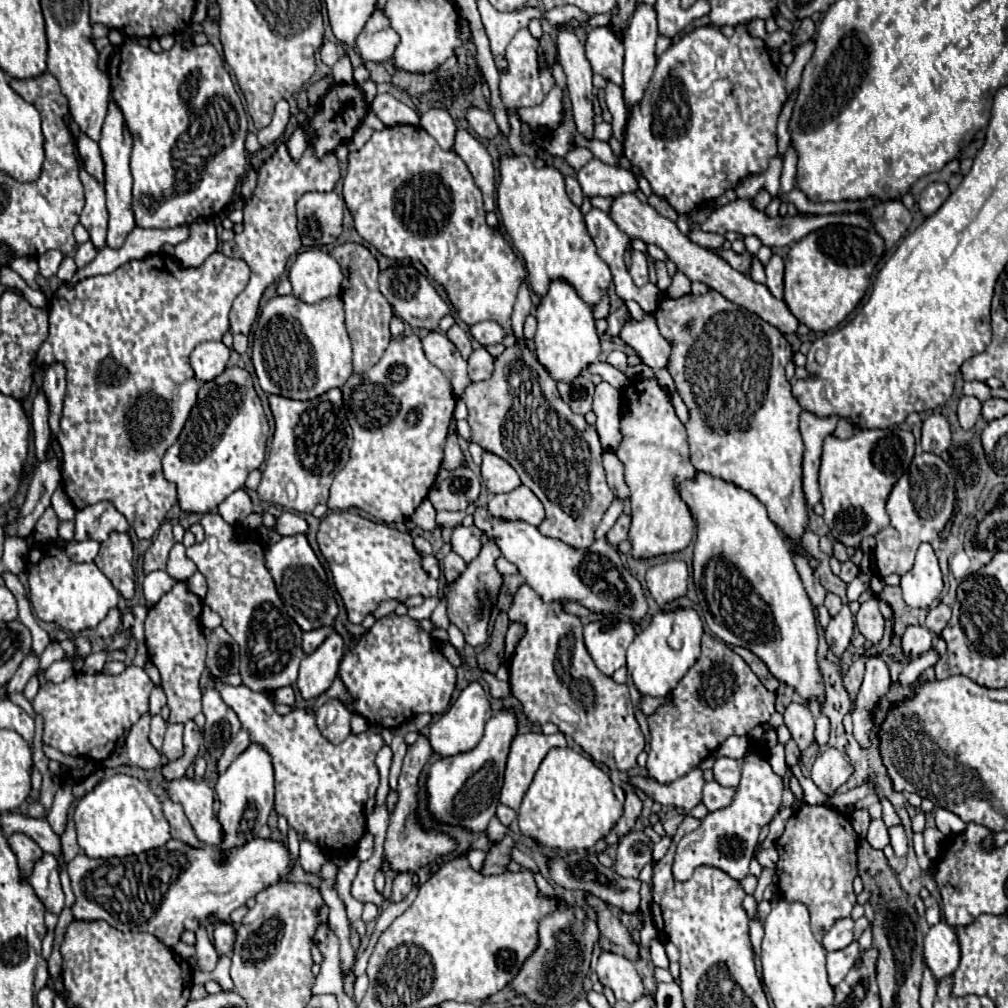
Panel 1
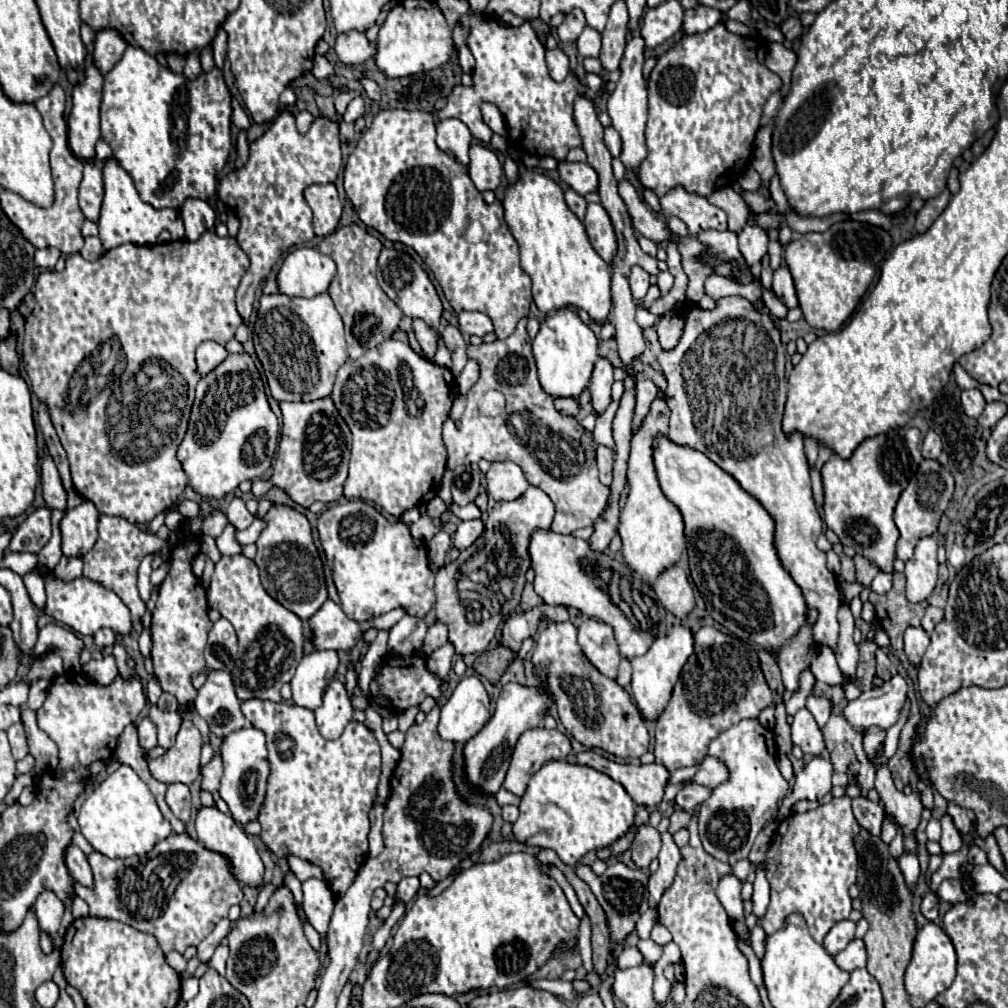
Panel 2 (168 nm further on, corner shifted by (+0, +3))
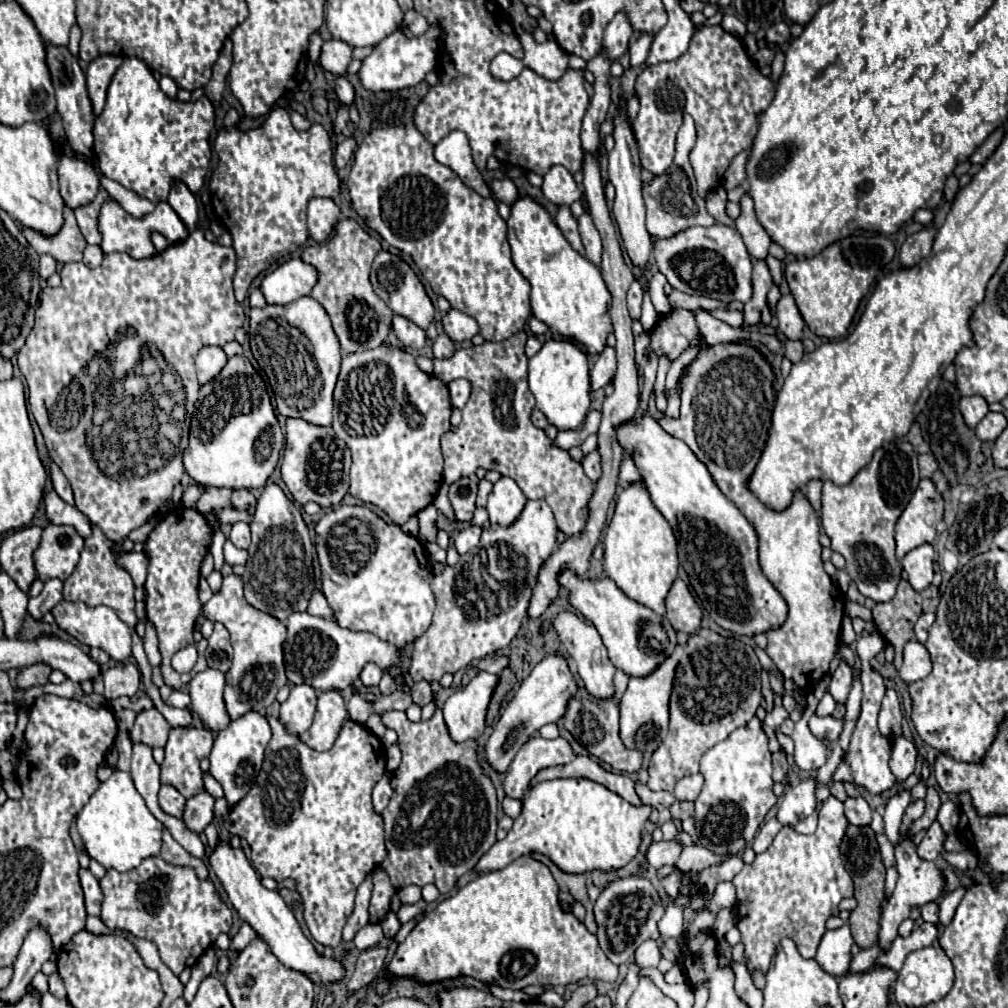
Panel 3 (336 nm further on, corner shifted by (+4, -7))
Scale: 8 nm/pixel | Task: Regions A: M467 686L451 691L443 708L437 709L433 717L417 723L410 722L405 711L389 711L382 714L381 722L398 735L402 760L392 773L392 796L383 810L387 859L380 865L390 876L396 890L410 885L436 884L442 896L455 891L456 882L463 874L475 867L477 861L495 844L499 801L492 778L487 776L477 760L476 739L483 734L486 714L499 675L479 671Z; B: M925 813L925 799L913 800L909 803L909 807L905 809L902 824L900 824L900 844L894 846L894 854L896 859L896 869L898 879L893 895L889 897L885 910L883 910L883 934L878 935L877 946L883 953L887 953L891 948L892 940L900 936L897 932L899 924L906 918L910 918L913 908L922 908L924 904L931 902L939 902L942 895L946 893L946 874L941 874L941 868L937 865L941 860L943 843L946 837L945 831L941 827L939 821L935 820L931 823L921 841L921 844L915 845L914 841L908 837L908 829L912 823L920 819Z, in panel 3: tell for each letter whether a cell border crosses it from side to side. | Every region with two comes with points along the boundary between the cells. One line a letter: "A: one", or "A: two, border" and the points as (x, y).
A: two, border (441, 709), (448, 733), (456, 742), (465, 741), (469, 738), (475, 739)
B: two, border (916, 846), (915, 851), (921, 858), (938, 862)

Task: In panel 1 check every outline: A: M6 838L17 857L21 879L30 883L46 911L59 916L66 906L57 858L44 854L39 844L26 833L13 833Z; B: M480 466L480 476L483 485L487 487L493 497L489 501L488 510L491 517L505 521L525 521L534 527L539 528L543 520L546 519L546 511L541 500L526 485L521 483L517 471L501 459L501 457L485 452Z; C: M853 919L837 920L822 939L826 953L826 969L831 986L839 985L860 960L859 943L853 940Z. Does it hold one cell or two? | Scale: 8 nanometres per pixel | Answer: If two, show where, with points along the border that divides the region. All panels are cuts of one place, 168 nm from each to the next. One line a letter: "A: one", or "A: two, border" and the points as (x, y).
A: two, border (43, 853), (34, 864), (28, 880)
B: two, border (521, 484), (509, 492), (493, 496)
C: two, border (854, 940), (843, 948), (828, 952)

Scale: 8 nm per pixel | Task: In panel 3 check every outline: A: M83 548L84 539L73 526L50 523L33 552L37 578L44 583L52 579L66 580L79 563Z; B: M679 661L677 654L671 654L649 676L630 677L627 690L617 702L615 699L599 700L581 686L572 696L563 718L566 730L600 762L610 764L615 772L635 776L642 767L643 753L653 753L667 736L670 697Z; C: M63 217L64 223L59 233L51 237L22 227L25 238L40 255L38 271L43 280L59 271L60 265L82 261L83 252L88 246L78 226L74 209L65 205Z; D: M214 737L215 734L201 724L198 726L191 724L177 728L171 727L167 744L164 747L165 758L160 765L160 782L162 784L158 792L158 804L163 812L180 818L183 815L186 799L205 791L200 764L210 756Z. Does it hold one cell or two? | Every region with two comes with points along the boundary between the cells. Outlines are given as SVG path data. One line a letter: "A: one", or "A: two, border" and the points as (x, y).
A: one
B: two, border (617, 702), (620, 740), (627, 747), (638, 749), (642, 753)
C: two, border (40, 255), (47, 253), (59, 265)
D: two, border (162, 783), (172, 785), (185, 799)

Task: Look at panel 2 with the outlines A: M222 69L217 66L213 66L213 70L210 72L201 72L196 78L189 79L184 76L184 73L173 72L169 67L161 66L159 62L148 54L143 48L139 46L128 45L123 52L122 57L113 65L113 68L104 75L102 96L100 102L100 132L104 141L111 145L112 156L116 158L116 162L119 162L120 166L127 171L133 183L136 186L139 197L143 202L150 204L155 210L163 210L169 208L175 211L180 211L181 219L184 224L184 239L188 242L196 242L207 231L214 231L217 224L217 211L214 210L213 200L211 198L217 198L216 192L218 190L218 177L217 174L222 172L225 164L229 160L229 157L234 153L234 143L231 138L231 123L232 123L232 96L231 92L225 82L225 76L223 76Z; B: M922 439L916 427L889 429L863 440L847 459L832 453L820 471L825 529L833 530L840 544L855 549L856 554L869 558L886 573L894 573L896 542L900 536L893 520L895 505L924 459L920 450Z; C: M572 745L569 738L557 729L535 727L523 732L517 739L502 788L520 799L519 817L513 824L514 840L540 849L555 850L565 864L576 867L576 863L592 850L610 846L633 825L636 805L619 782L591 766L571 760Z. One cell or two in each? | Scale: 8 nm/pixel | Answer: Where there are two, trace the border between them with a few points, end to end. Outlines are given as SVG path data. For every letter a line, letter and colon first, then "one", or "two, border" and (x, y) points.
A: two, border (210, 203), (204, 199), (189, 197), (179, 208), (180, 210)
B: one
C: two, border (570, 758), (557, 758), (547, 761), (528, 780), (521, 798)

